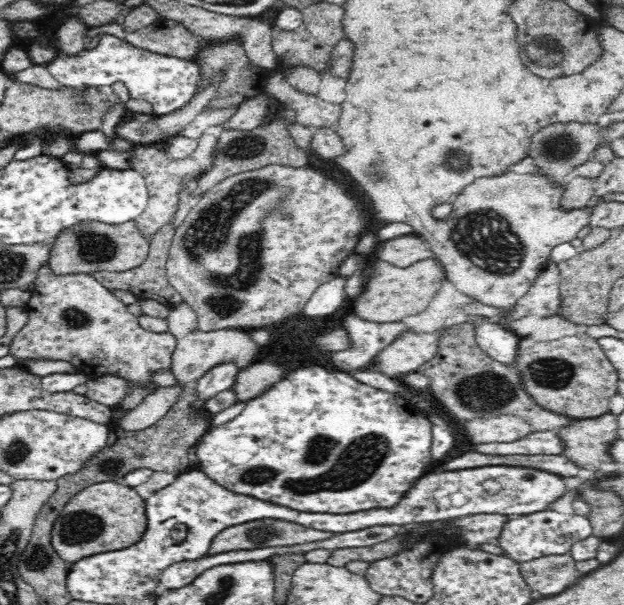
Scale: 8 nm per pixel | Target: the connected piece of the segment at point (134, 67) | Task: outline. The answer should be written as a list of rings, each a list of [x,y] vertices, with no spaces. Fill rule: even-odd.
[[[111,34],[101,35],[89,50],[78,57],[65,57],[55,53],[52,61],[46,66],[51,75],[63,86],[77,89],[90,89],[96,86],[112,86],[123,83],[130,92],[130,98],[144,100],[152,106],[153,115],[161,116],[183,108],[197,92],[201,82],[201,67],[194,59],[175,58],[165,54],[149,52],[135,47],[127,40],[121,40]]]

